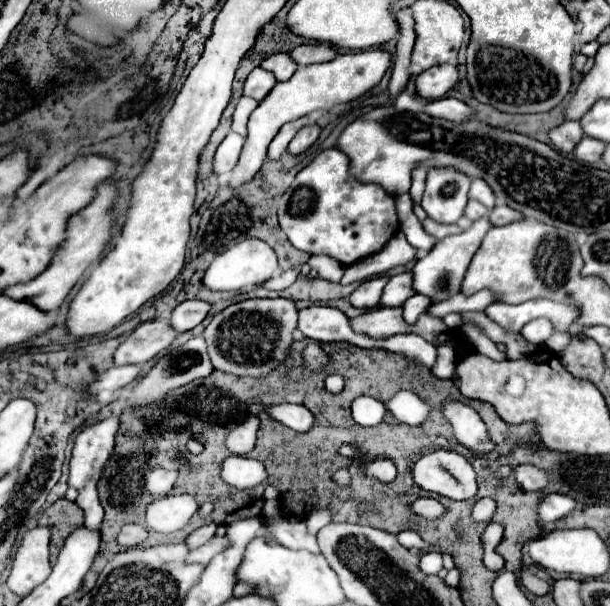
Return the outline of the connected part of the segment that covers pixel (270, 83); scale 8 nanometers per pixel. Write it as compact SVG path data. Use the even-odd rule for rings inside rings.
M257 67L251 71L251 75L247 77L245 81L245 89L243 89L243 95L247 97L253 97L255 101L261 101L265 95L269 95L269 91L275 87L275 75Z

